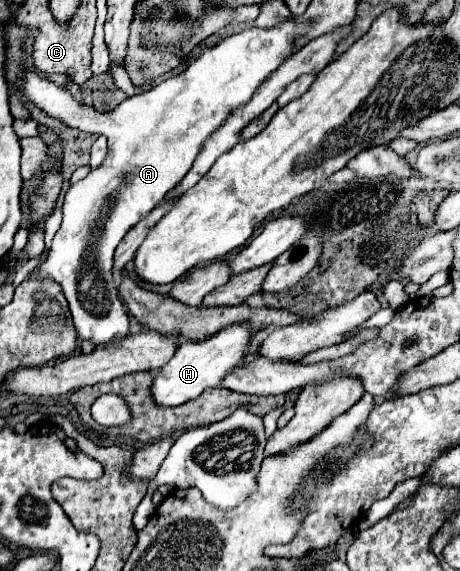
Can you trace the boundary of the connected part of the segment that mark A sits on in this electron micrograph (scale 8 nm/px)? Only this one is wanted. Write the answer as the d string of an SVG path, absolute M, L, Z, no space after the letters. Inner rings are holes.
M292 16L270 30L250 28L232 34L206 50L178 76L160 82L150 92L126 98L110 112L98 112L92 106L76 102L66 86L58 86L32 68L26 72L20 92L28 102L70 128L100 132L108 138L104 162L90 170L84 180L68 188L62 204L62 226L54 236L48 260L40 266L40 276L54 278L62 286L80 340L90 340L94 346L108 346L114 338L128 336L128 312L118 300L112 278L112 256L116 246L126 232L156 208L186 176L204 140L234 108L250 100L270 72L294 54L294 38L304 34L308 26L308 22L298 24ZM84 268L96 270L96 280L102 282L102 288L88 300L82 298L78 290Z

